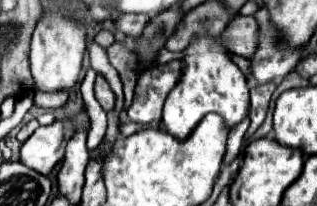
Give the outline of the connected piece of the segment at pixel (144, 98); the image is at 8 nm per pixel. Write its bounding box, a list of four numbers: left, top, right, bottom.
[128,59,182,125]

